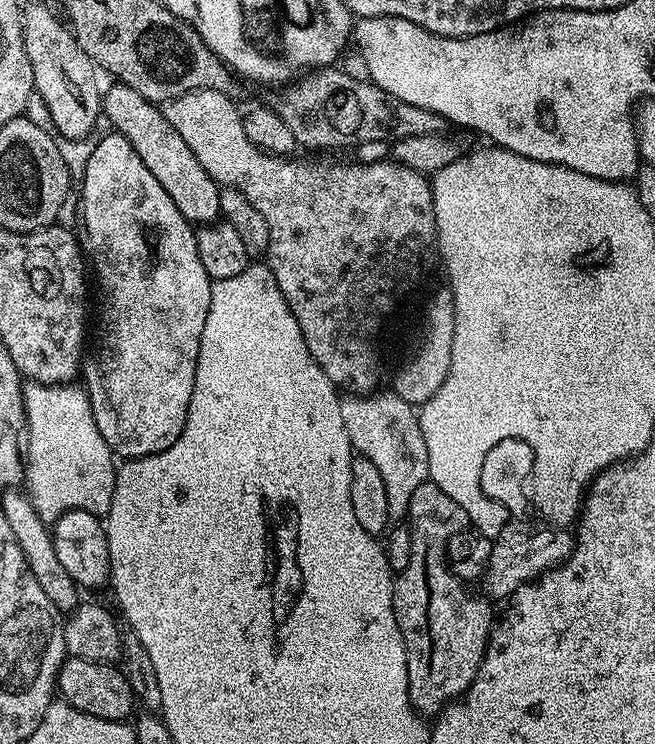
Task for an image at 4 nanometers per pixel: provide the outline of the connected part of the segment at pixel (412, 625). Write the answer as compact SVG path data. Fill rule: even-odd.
M425 482L414 490L410 497L410 506L406 517L406 527L410 530L410 566L395 577L392 586L394 598L394 618L400 627L402 642L406 646L406 670L408 671L408 693L412 707L425 718L435 717L443 712L444 707L463 697L480 669L480 663L488 649L488 637L494 627L493 605L479 595L471 596L465 585L452 572L448 571L446 546L454 534L469 527L468 515L438 486Z

